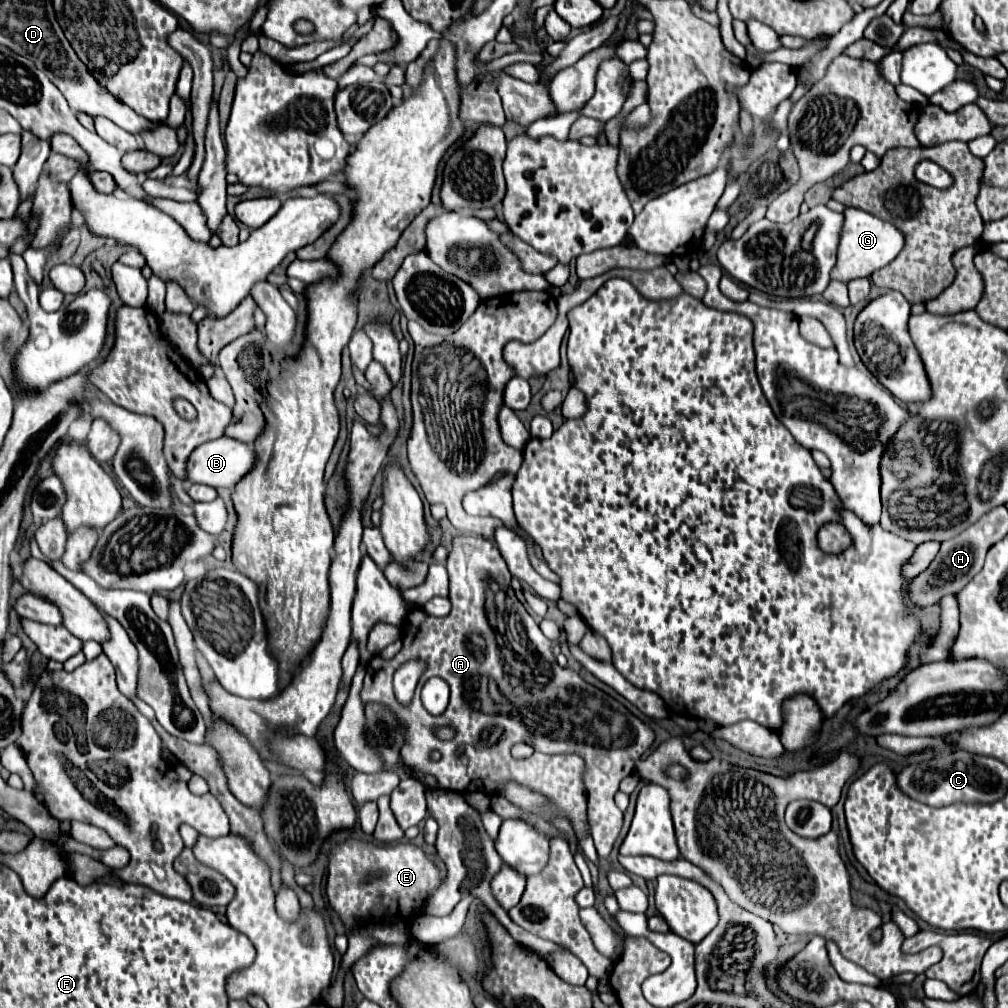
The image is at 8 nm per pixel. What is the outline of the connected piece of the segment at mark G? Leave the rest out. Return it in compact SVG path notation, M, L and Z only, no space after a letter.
M845 209L843 227L841 227L841 235L839 235L837 263L831 271L831 279L847 283L857 277L871 277L871 273L875 269L889 265L899 255L901 249L903 249L903 235L891 223L877 219L875 215L861 211L861 209Z

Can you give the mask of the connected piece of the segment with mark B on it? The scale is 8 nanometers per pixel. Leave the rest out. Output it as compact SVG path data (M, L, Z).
M219 437L199 445L187 461L187 481L211 487L235 485L255 463L255 453L243 441Z

